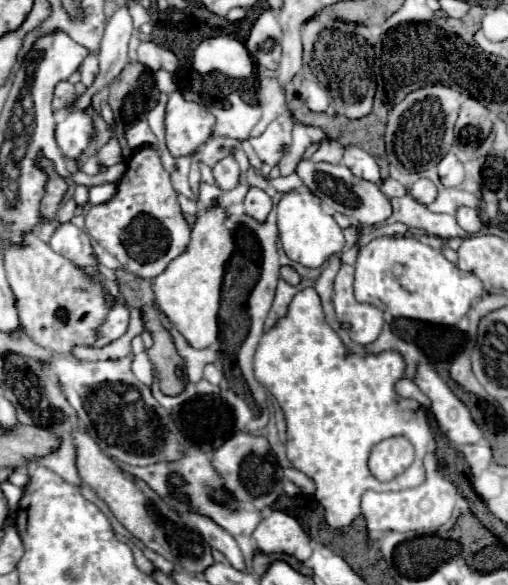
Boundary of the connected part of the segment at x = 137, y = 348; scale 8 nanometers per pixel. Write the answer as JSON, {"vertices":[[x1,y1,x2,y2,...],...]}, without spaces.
{"vertices":[[136,335,132,339,132,373,150,387,152,383,152,363,148,359,148,353,144,349,144,343,142,343,142,337]]}

